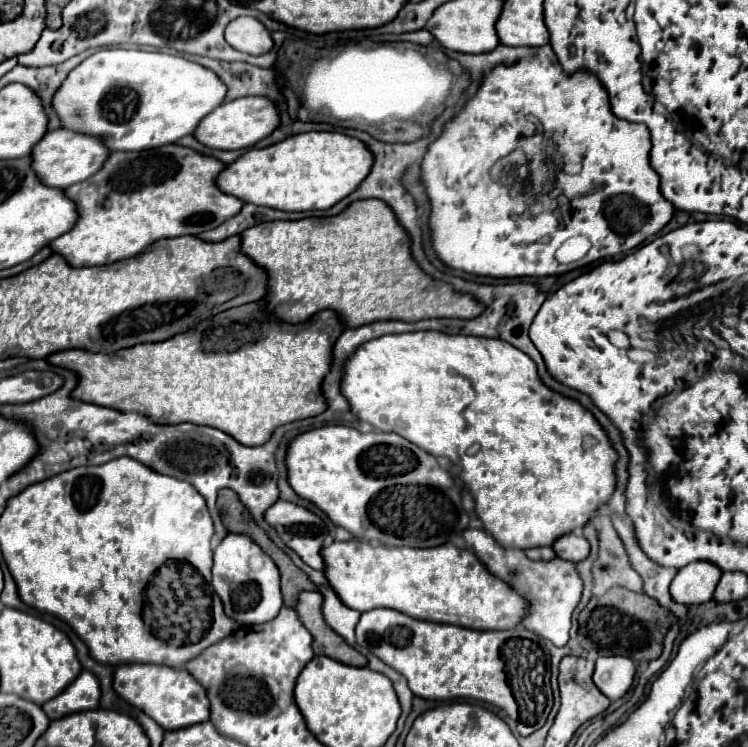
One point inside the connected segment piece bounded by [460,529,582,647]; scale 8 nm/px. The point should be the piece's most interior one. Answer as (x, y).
(551, 589)

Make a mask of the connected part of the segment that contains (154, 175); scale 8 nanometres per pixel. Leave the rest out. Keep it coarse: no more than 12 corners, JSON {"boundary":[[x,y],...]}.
{"boundary":[[180,145],[110,153],[48,247],[108,265],[244,205]]}

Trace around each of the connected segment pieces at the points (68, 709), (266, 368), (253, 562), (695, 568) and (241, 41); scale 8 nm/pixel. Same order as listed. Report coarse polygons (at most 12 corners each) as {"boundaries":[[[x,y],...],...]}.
{"boundaries":[[[82,671],[42,705],[50,719],[96,709],[100,683]],[[262,301],[112,355],[72,399],[262,445],[326,409],[344,329]],[[246,535],[214,549],[212,587],[240,627],[282,609],[274,561]],[[706,561],[682,567],[670,595],[682,605],[712,599],[722,577]],[[254,17],[232,19],[228,45],[248,55],[272,49],[270,31]]]}

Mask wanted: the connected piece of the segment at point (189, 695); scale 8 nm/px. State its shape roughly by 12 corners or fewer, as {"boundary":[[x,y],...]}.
{"boundary":[[118,665],[112,687],[166,731],[204,723],[210,701],[186,669]]}

